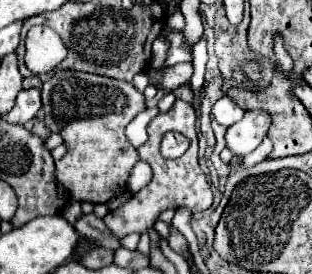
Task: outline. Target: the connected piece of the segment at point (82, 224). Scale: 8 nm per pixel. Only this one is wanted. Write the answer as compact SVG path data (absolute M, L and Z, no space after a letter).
M81 214L77 220L75 220L75 228L81 236L87 236L87 238L93 238L97 244L101 244L103 248L111 248L111 250L117 250L121 244L119 240L115 240L109 230L103 226L103 220L97 218L95 214Z

